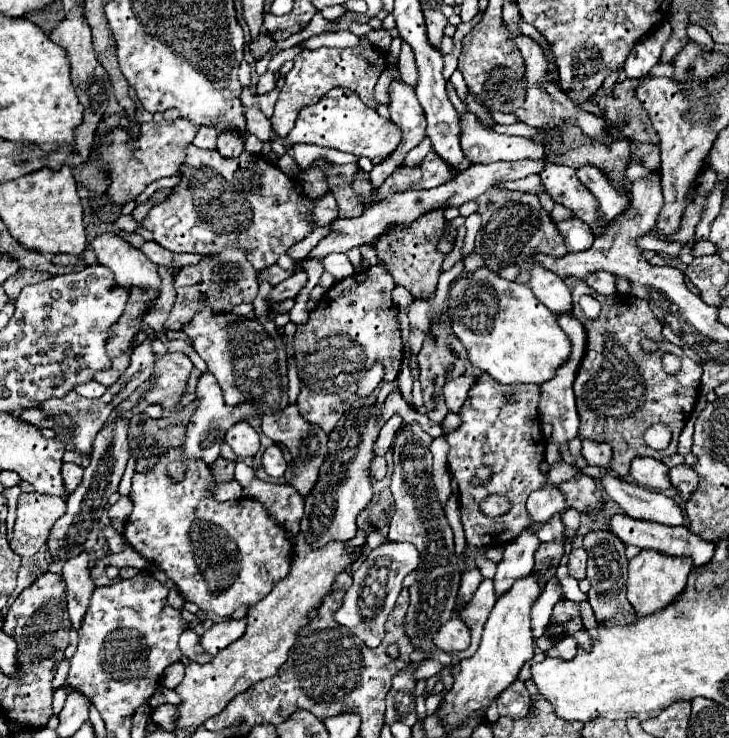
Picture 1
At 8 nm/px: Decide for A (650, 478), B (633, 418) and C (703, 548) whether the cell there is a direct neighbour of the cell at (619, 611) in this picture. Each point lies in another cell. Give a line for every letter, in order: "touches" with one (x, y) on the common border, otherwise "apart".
A: apart
B: apart
C: touches (618, 537)

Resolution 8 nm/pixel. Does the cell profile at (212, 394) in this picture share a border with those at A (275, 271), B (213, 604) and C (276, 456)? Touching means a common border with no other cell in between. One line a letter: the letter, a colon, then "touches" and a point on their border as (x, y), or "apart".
A: apart
B: touches (193, 459)
C: apart

